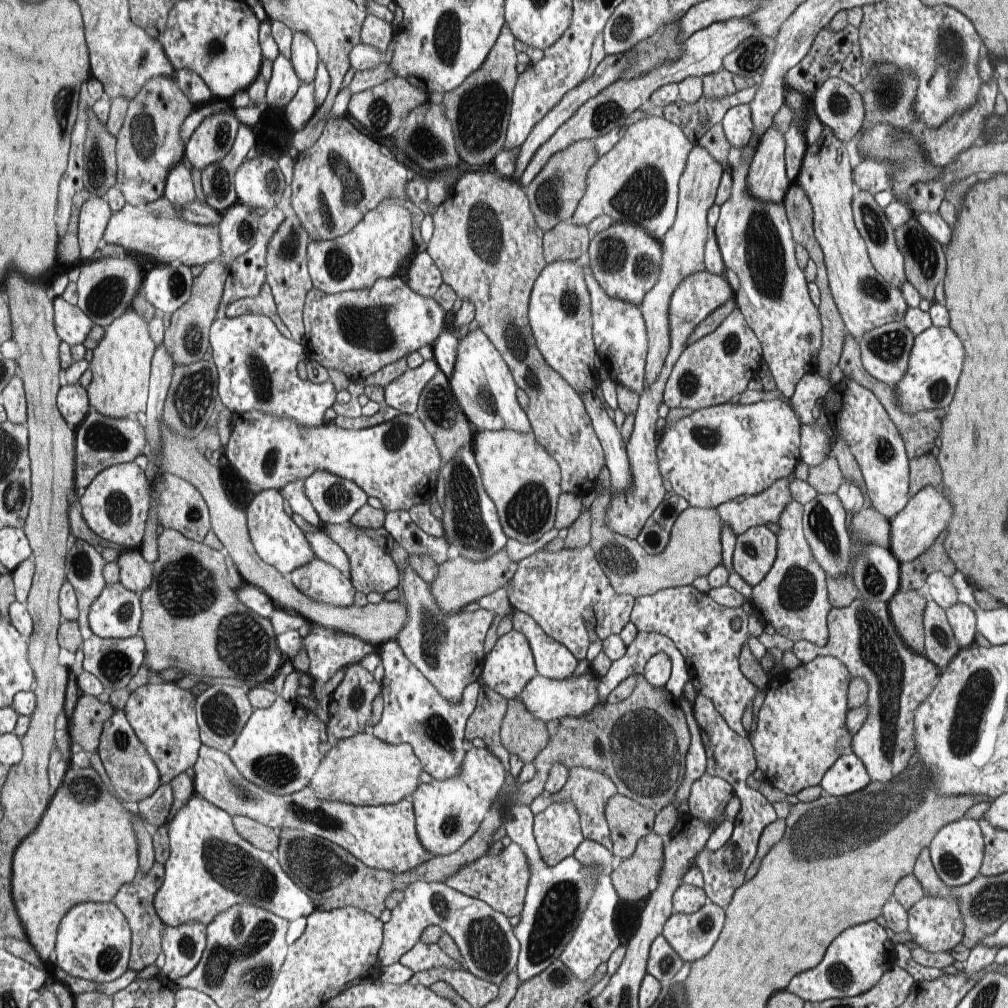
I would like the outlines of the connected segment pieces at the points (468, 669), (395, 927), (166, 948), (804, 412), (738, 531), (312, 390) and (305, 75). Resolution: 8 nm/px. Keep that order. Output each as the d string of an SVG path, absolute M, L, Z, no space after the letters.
M404 564L401 584L406 597L408 620L397 636L406 658L412 662L446 698L450 704L458 704L462 692L470 683L479 681L484 671L486 652L486 632L490 630L496 616L494 611L482 607L471 612L452 612L446 614L434 600L430 583L420 578L412 566Z
M413 882L403 890L404 900L391 910L392 918L384 924L384 943L380 950L380 966L398 962L415 943L427 926L436 925L450 935L458 946L461 963L476 978L500 985L516 970L521 944L509 917L490 908L486 901L454 890L442 882Z
M200 922L164 926L161 950L165 954L160 975L171 982L190 975L200 962L208 942L208 928Z
M818 372L802 376L791 396L791 401L794 404L794 412L798 412L798 418L803 425L812 426L816 422L816 415L813 413L816 402L818 398L825 398L832 387L832 384Z
M793 474L787 478L781 478L757 495L748 495L744 500L732 499L722 503L716 508L722 522L726 522L736 536L744 534L754 526L778 522L778 518L786 508L786 504L793 501L789 485Z
M244 314L218 317L210 327L210 346L219 374L219 404L230 413L264 412L298 422L302 428L320 426L324 412L336 402L332 380L324 384L302 380L296 366L306 359L303 343L284 338L269 316Z
M293 32L290 62L301 83L310 84L315 80L319 60L318 48L315 42L306 36L306 32Z

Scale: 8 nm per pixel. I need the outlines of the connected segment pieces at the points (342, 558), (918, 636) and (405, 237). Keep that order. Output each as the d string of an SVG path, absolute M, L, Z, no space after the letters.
M323 529L310 530L310 532L304 533L306 540L309 540L310 548L313 548L317 558L338 568L338 570L341 570L346 576L348 575L350 562L348 562L346 554L342 552L342 548L340 548Z
M899 590L887 602L892 624L904 644L922 655L925 648L924 608L928 602L916 590Z
M380 204L348 234L322 242L311 240L307 254L313 288L326 294L341 293L372 288L378 280L398 275L402 266L415 256L412 223L413 217L404 205Z

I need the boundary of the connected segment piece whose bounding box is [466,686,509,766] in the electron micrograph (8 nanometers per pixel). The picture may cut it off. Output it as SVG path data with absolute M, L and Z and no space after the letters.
M482 686L476 710L470 714L466 723L466 740L484 740L485 747L494 753L494 756L500 756L502 764L506 766L509 764L509 752L501 742L500 729L507 708L507 699Z

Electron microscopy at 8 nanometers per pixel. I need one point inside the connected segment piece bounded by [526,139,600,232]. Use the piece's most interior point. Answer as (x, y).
(554, 193)

